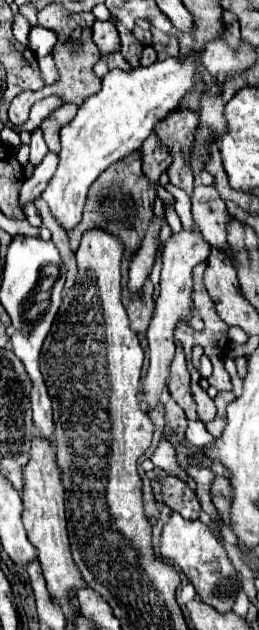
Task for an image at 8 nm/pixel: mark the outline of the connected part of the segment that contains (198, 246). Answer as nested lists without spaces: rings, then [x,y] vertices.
[[[181,230],[179,234],[171,236],[165,244],[163,270],[161,270],[161,294],[155,302],[155,314],[147,328],[151,364],[149,364],[149,372],[143,380],[145,390],[147,390],[147,398],[143,402],[145,408],[153,408],[159,402],[159,394],[165,388],[165,378],[169,378],[169,358],[173,358],[173,350],[175,350],[175,340],[173,340],[175,324],[181,318],[185,318],[185,320],[189,320],[189,324],[195,330],[201,330],[201,318],[197,318],[197,314],[193,314],[193,308],[191,308],[191,286],[193,286],[191,272],[197,264],[207,260],[209,250],[211,250],[211,246],[201,238],[199,232],[187,232],[187,230]]]

